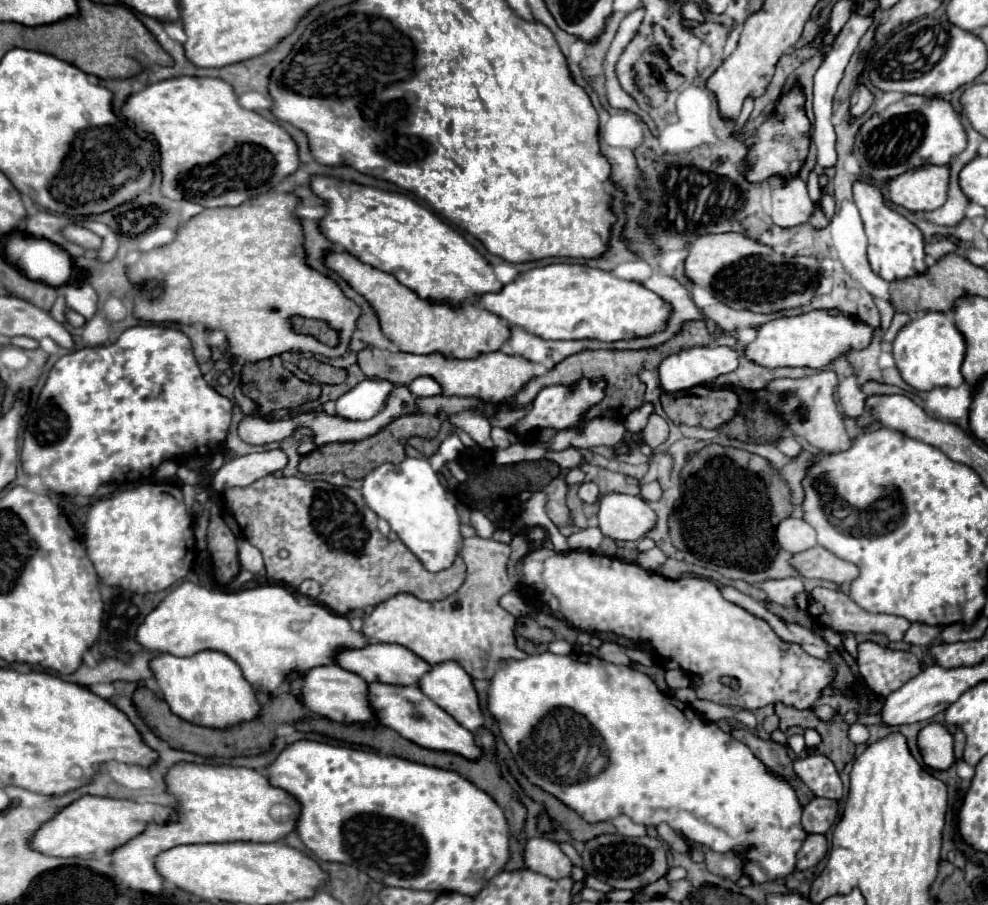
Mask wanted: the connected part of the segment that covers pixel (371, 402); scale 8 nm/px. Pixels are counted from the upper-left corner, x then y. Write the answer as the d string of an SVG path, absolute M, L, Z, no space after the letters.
M364 380L336 400L336 416L346 420L368 420L376 416L394 388L388 380Z

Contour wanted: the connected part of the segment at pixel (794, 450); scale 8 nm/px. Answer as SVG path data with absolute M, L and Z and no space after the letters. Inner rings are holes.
M784 436L784 438L780 438L776 444L774 444L782 454L786 454L786 456L796 456L798 452L800 452L800 446L798 446L798 442L792 438L792 436Z

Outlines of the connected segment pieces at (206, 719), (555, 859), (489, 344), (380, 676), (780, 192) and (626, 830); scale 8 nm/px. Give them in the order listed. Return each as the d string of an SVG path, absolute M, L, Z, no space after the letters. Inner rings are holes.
M202 650L188 658L156 654L150 660L150 670L170 710L192 724L210 728L230 728L238 722L248 722L256 718L260 710L256 694L242 676L240 666L222 652Z
M542 836L528 840L524 848L524 862L530 870L548 878L572 876L572 862L568 860L568 856L558 848L554 840Z
M330 250L324 258L328 270L336 272L342 280L346 280L360 296L368 300L374 308L380 328L386 338L390 338L402 352L412 354L432 354L440 352L448 358L474 358L484 352L500 350L504 340L510 336L510 326L500 320L496 314L484 310L478 302L464 302L460 306L450 306L448 302L430 302L422 300L414 290L400 284L396 276L376 270L360 262L356 256L344 250Z
M370 642L364 648L344 648L344 650L338 650L336 664L340 668L348 670L348 672L358 674L366 682L384 682L384 684L400 684L400 686L418 684L422 674L426 674L430 670L430 664L426 664L422 658L412 654L408 648L404 648L400 644L388 646L388 644L380 644L380 642Z
M774 176L768 182L772 190L772 222L780 228L794 228L814 214L814 204L808 196L806 184L800 176L780 178Z
M616 816L616 818L612 820L612 824L614 824L616 832L622 834L622 836L644 836L644 834L646 834L644 824L632 822L628 816Z

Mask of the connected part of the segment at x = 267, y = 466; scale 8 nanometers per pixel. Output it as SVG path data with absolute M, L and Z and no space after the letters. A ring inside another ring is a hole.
M280 448L264 450L264 452L252 452L252 454L228 460L214 474L214 482L210 484L210 490L224 492L224 490L234 488L234 486L248 486L262 476L284 470L286 464L288 464L288 456Z

